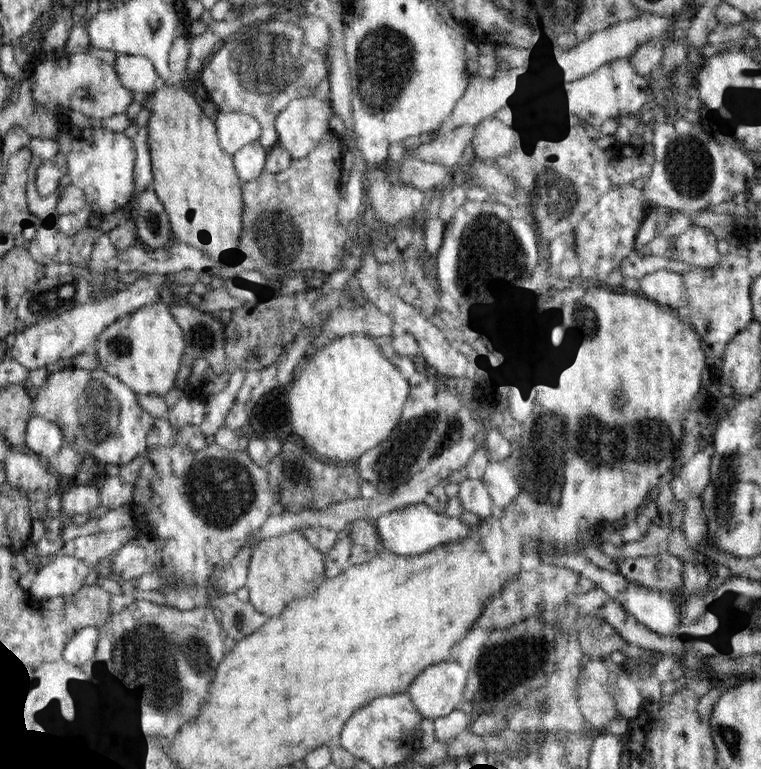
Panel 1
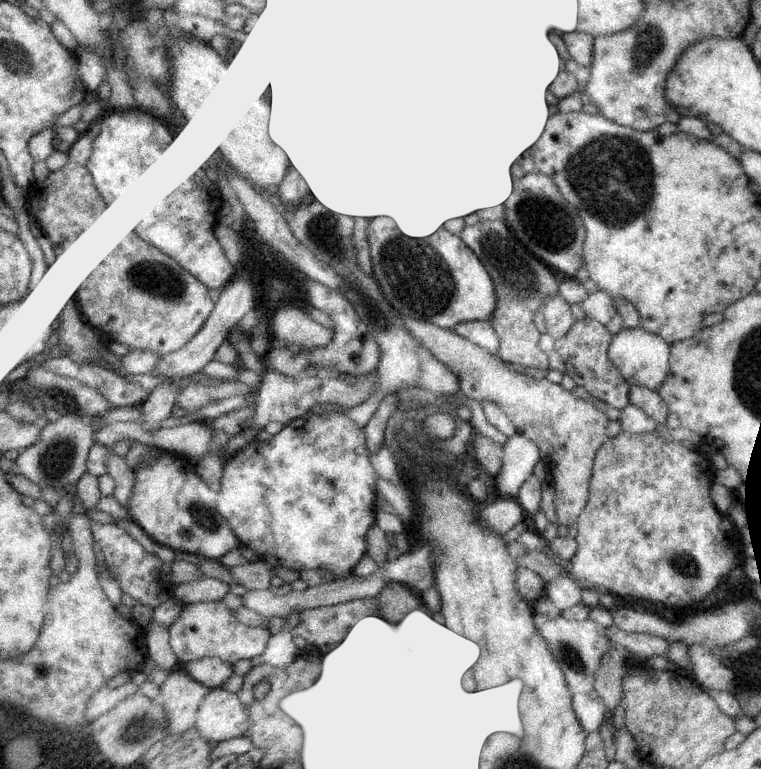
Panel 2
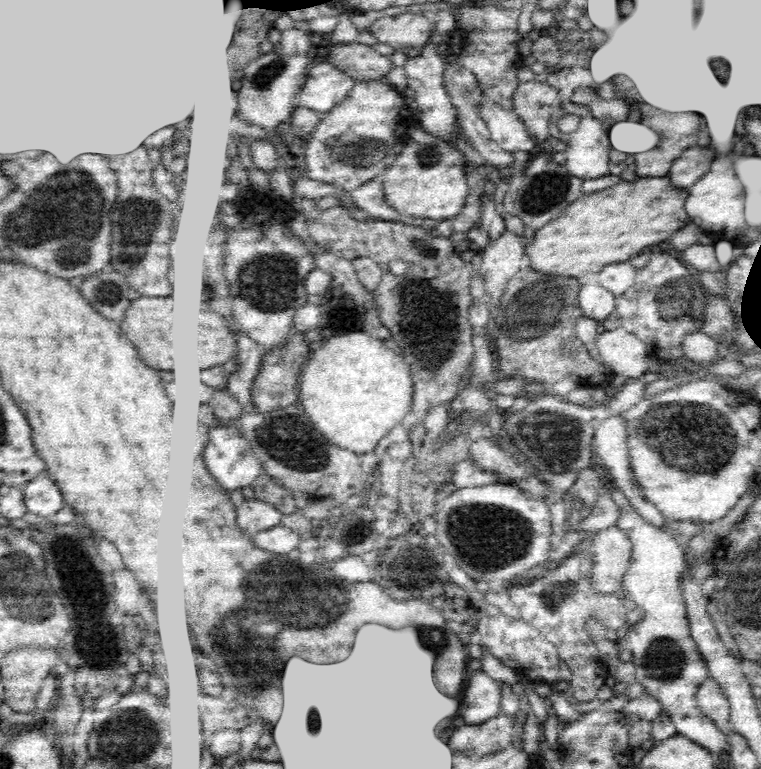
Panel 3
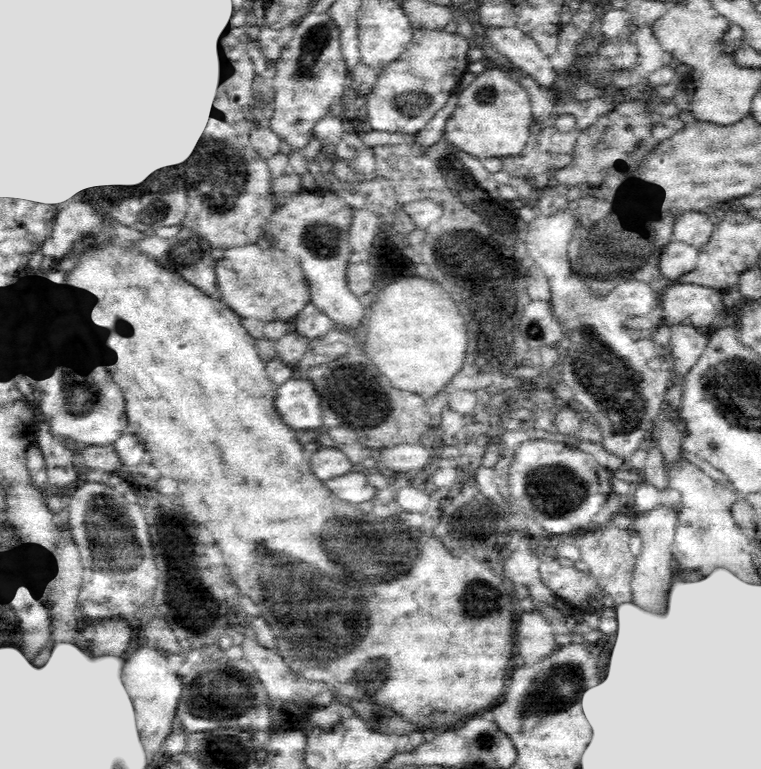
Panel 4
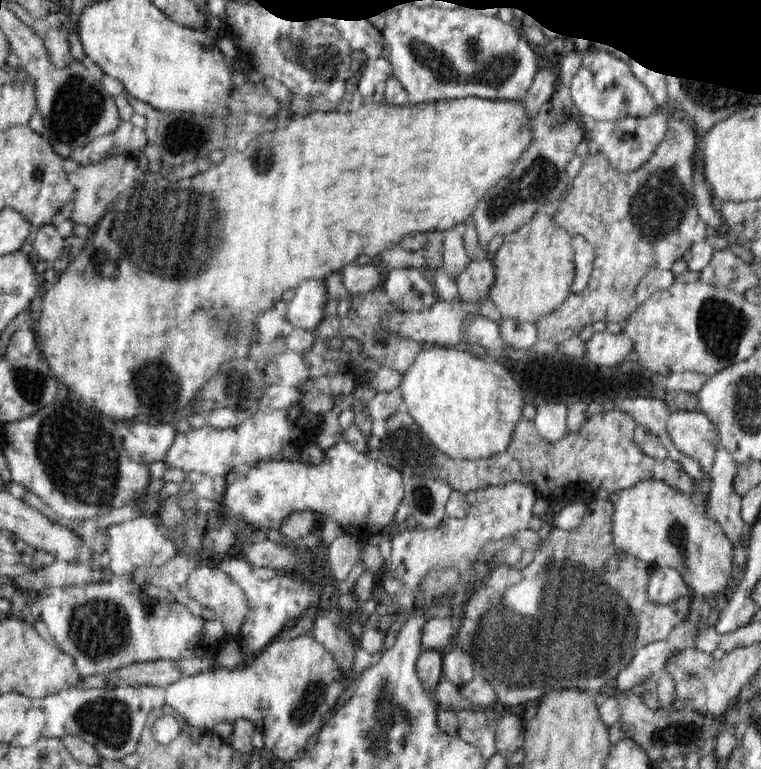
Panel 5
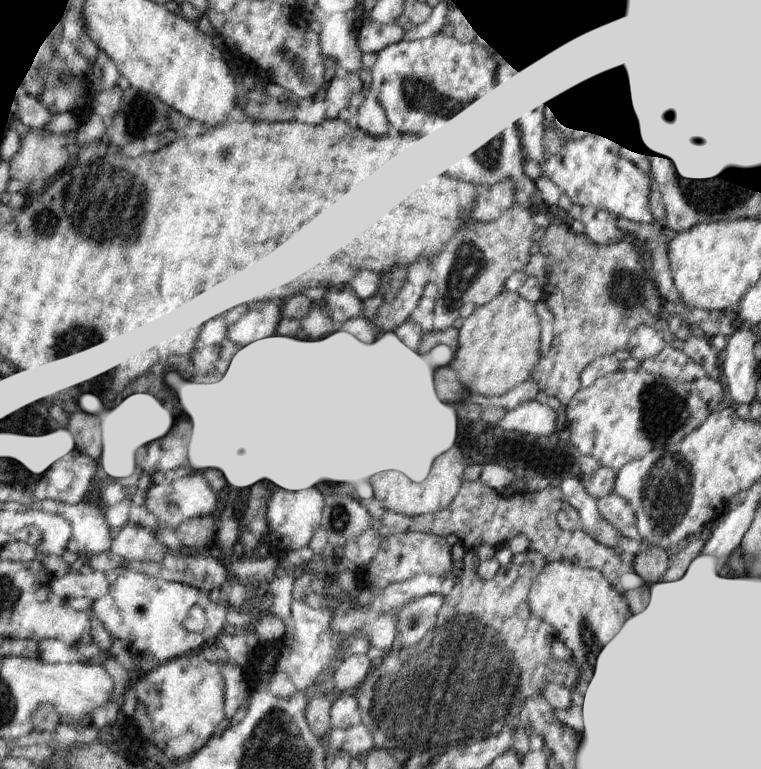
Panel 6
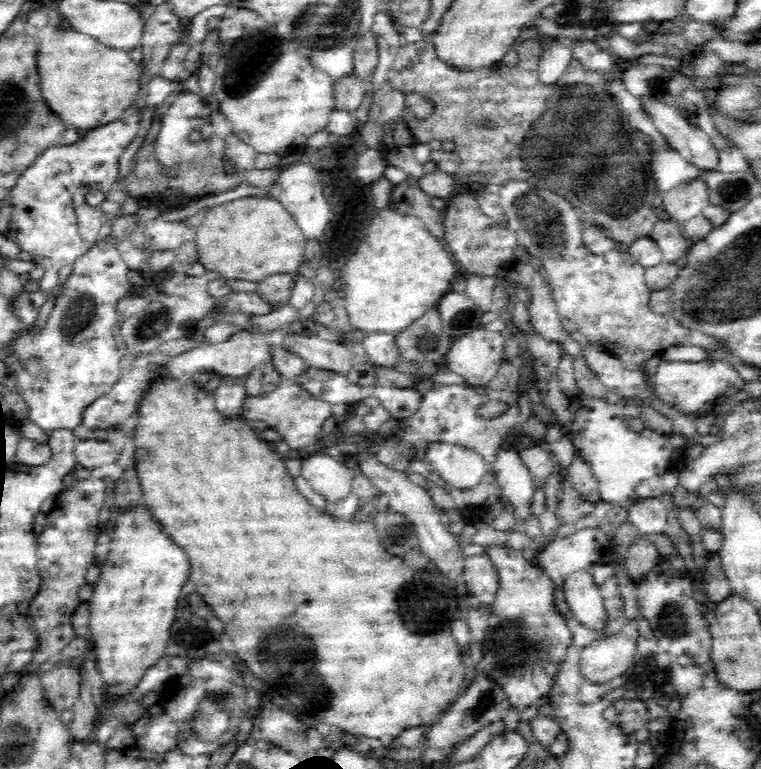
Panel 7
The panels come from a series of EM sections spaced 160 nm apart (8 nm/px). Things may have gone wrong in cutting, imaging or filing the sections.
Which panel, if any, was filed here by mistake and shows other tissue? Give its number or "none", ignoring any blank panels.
2

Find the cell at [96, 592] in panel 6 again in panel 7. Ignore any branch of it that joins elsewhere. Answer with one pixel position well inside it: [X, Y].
[642, 558]

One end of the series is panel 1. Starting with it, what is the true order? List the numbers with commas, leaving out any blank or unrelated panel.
1, 3, 4, 5, 6, 7

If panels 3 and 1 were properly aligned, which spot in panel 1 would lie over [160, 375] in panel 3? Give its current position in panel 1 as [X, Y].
[329, 573]

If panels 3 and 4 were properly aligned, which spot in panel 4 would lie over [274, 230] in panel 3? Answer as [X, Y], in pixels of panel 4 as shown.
[332, 178]

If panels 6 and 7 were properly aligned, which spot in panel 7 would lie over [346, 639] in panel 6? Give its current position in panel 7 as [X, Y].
[578, 267]

